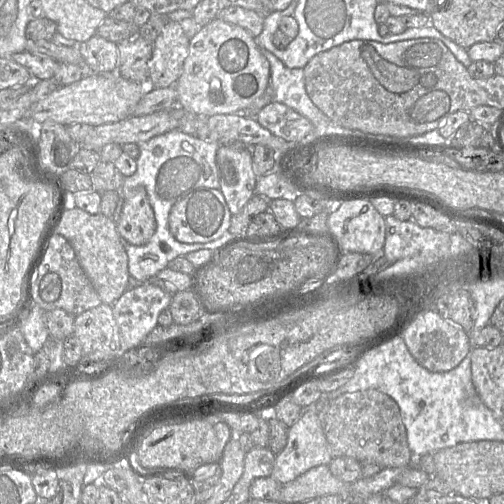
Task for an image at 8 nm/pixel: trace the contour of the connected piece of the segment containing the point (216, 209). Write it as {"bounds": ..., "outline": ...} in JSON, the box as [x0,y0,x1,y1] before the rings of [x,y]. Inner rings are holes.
{"bounds":[168,189,231,243],"outline":[[[198,189],[181,199],[170,210],[168,225],[171,234],[182,243],[206,243],[225,235],[230,227],[231,213],[219,189]]]}

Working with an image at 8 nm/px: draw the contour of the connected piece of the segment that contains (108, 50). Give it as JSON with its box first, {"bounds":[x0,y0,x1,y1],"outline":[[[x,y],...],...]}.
{"bounds":[78,35,118,73],"outline":[[[98,35],[78,44],[80,54],[91,73],[116,72],[118,66],[117,44]]]}

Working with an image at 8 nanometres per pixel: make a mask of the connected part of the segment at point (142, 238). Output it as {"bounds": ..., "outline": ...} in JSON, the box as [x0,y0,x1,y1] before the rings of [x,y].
{"bounds":[117,186,156,246],"outline":[[[138,186],[124,199],[117,232],[128,243],[142,246],[151,239],[155,231],[156,220],[146,189]]]}

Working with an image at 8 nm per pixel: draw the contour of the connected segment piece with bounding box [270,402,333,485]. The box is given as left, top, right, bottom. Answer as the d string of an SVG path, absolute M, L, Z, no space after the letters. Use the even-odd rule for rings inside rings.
M319 402L308 409L303 409L300 418L289 427L287 444L276 455L274 469L270 477L282 485L287 484L314 467L328 465L332 459L333 456L320 418Z

